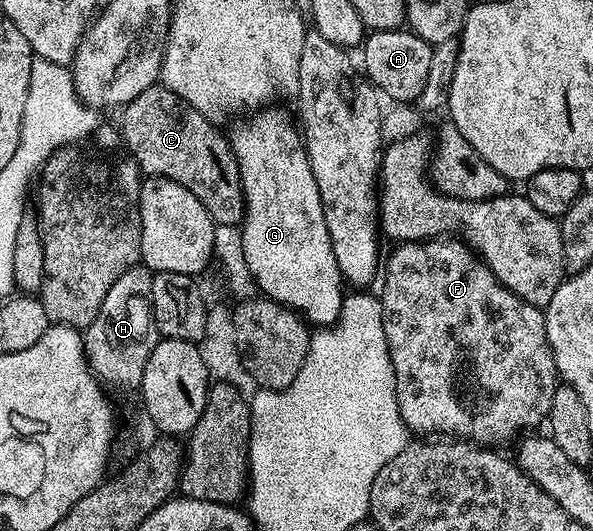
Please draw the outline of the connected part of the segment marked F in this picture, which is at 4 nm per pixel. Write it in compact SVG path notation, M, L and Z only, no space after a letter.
M435 238L433 240L423 240L421 242L402 242L397 245L398 248L390 256L390 261L385 261L384 276L386 272L386 285L383 286L382 292L380 291L380 299L382 301L382 311L386 313L386 340L390 346L390 357L394 366L394 377L396 378L396 396L398 398L398 405L400 406L400 414L402 421L405 422L407 429L411 433L419 432L417 435L422 438L430 438L435 434L441 434L446 438L461 438L469 440L472 444L479 446L502 446L498 444L506 444L510 439L513 441L519 434L525 433L527 430L534 430L538 423L545 421L550 414L550 407L552 406L552 394L555 388L560 383L560 377L556 366L554 365L554 355L550 349L548 342L548 334L546 333L546 313L541 308L532 306L528 302L524 302L512 290L508 290L502 283L494 277L494 272L476 255L473 248L469 244L463 242L458 238Z

